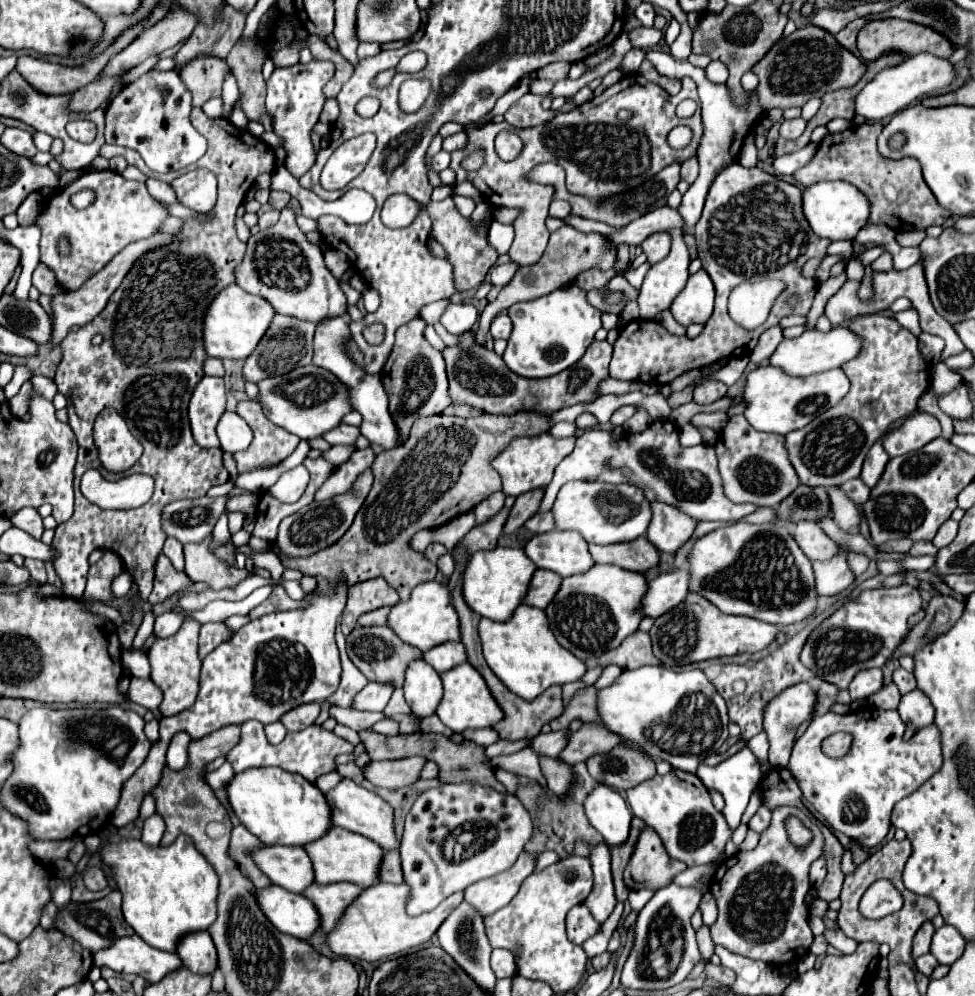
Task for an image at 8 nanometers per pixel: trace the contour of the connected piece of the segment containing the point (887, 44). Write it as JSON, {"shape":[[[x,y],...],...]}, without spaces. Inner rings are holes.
{"shape":[[[887,18],[887,20],[865,24],[857,36],[857,48],[865,60],[877,60],[889,52],[897,52],[905,58],[911,58],[921,52],[929,52],[937,58],[949,58],[953,54],[953,46],[949,46],[949,40],[945,40],[941,34],[933,32],[931,28],[913,24],[913,22],[905,22],[899,18]]]}

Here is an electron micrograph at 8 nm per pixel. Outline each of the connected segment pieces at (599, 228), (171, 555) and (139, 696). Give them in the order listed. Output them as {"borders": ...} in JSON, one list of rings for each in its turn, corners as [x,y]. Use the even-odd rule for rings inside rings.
{"borders":[[[[569,214],[565,219],[564,222],[566,224],[571,225],[575,229],[581,232],[589,233],[589,232],[596,232],[601,234],[610,234],[615,230],[615,228],[594,220],[586,219],[583,217],[579,217],[573,214]]],[[[165,540],[165,546],[163,546],[163,554],[171,560],[171,564],[173,564],[173,568],[175,570],[183,570],[183,556],[181,556],[181,548],[183,548],[183,544],[181,542],[177,542],[177,540]]],[[[133,676],[131,686],[129,686],[129,700],[133,700],[139,706],[145,706],[149,710],[157,710],[163,700],[163,694],[151,680]]]]}

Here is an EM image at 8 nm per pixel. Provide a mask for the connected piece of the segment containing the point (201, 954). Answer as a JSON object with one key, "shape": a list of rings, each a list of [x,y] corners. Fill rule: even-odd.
{"shape":[[[207,930],[185,934],[179,940],[175,954],[181,958],[183,966],[195,974],[213,974],[217,966],[217,950]]]}

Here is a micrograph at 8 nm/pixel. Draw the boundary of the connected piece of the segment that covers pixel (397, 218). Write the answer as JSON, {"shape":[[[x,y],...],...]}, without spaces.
{"shape":[[[405,194],[391,196],[381,210],[381,218],[389,228],[409,226],[413,216],[417,216],[417,204],[413,204],[413,200],[409,200],[409,196]]]}

